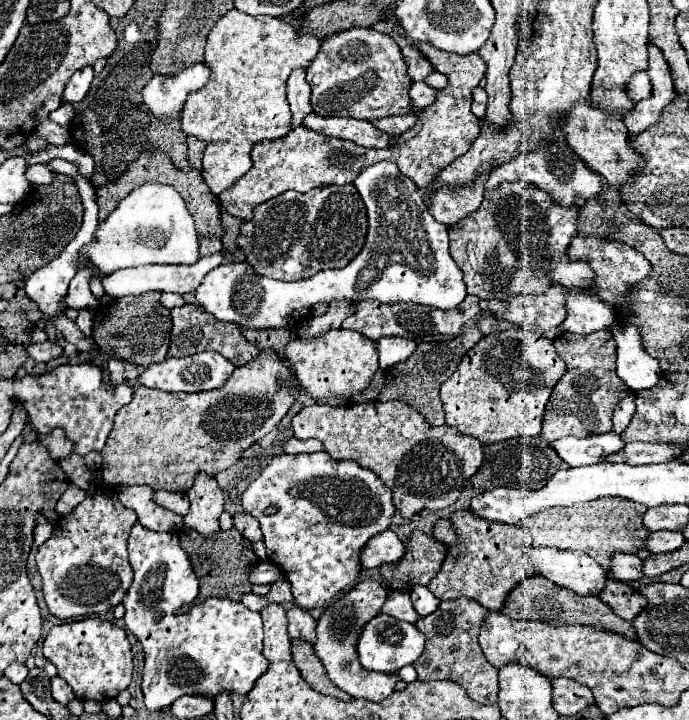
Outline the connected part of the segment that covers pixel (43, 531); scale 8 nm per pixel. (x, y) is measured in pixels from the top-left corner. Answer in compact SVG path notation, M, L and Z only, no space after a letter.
M39 514L39 520L37 520L37 528L35 528L35 544L41 546L45 540L51 538L51 532L53 532L53 524L49 524L45 518L41 518Z

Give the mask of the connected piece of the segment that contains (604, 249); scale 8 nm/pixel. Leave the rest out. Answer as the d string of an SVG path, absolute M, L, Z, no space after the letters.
M575 236L567 252L575 260L583 258L585 262L589 262L589 266L595 272L595 284L597 284L595 292L597 292L599 298L603 298L611 306L625 304L629 288L635 286L637 282L641 282L651 272L651 264L647 262L647 258L643 258L643 254L637 252L635 248L631 248L627 244L621 244L621 242L609 242L609 240Z

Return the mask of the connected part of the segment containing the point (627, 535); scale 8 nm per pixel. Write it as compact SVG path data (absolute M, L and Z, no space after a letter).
M597 498L585 504L555 506L541 510L523 520L523 526L533 536L533 546L549 546L559 550L583 550L609 570L611 554L615 552L637 552L643 548L649 532L643 528L643 514L647 506L625 498Z

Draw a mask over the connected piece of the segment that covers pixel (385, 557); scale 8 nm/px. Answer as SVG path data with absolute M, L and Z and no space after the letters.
M385 530L373 536L365 544L365 548L359 554L359 562L361 562L361 568L367 570L367 568L377 568L387 562L397 562L403 554L405 554L403 542L397 538L393 530Z

